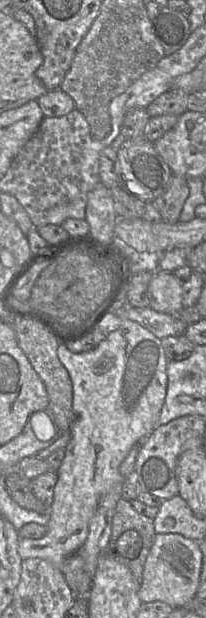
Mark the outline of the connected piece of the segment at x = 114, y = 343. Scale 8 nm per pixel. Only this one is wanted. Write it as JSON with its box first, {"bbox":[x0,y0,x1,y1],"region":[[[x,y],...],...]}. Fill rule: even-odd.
{"bbox":[18,319,167,571],"region":[[[123,319],[118,330],[109,333],[91,351],[71,352],[66,344],[59,343],[57,355],[67,369],[73,387],[72,409],[74,420],[69,428],[71,439],[65,448],[65,457],[57,471],[53,503],[49,508],[47,533],[38,539],[19,538],[18,554],[22,560],[40,558],[62,571],[65,560],[84,545],[89,525],[99,501],[119,481],[124,481],[119,467],[130,450],[138,446],[158,426],[167,390],[167,363],[161,339],[139,323]]]}

